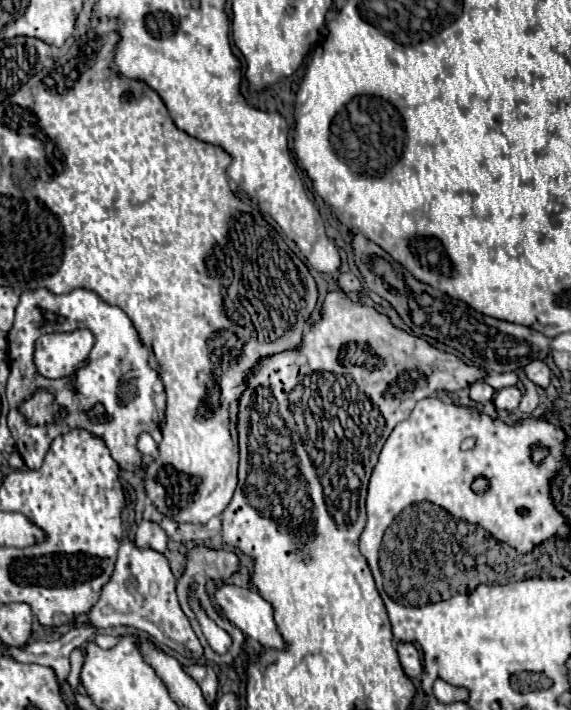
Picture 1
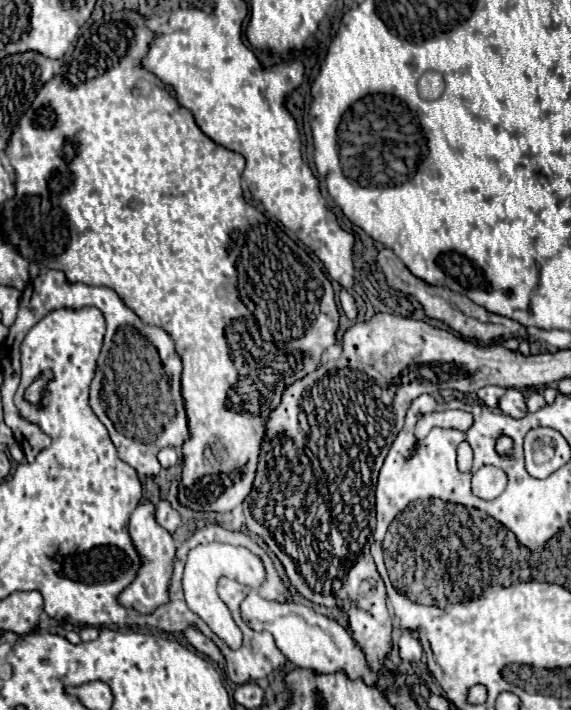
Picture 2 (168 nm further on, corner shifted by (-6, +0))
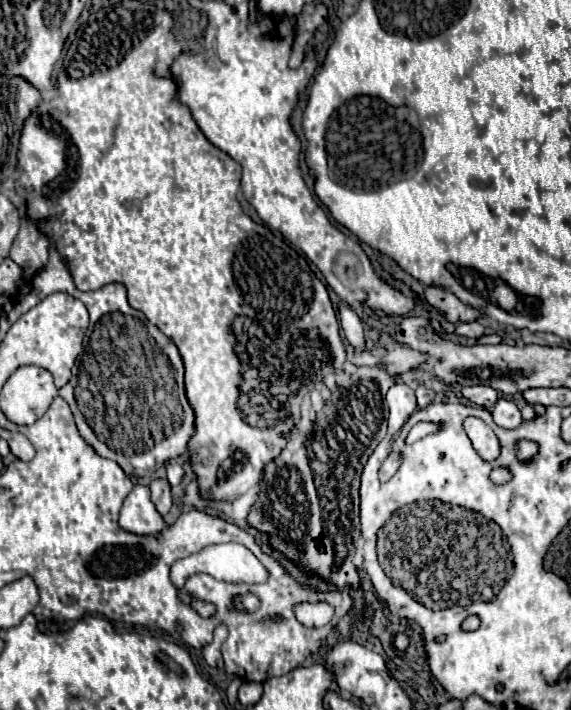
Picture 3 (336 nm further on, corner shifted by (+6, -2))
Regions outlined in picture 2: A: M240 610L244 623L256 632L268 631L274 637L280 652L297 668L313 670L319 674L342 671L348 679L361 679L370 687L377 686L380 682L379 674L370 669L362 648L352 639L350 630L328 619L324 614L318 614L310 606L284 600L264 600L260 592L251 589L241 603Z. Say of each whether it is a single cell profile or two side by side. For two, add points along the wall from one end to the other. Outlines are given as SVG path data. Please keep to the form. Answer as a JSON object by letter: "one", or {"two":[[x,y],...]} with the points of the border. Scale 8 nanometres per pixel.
{"A":"one"}

